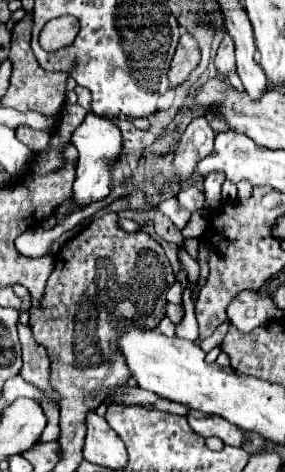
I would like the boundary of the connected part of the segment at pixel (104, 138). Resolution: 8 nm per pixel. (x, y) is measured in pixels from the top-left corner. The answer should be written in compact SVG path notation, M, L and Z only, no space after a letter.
M89 112L85 116L85 120L81 122L81 126L75 130L71 144L79 150L79 166L77 166L77 178L73 182L73 196L71 200L67 200L67 204L61 204L55 214L59 216L71 216L83 208L87 208L93 202L99 202L103 198L109 196L111 192L111 172L115 168L117 156L121 154L121 132L119 128L107 120L107 118L99 118L93 112Z

